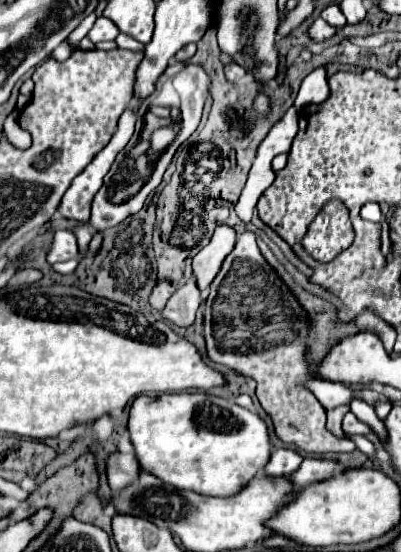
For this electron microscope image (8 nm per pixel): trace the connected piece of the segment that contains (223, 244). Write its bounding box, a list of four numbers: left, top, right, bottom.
[192,225,236,291]

